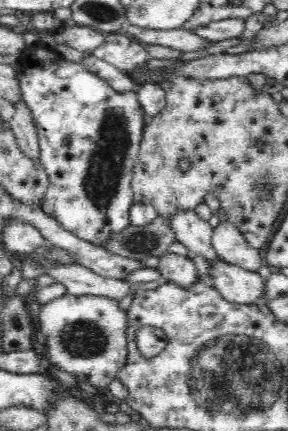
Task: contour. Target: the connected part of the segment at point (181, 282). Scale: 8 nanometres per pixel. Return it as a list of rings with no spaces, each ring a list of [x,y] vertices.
[[[168,253],[159,259],[156,268],[160,272],[161,281],[176,284],[180,289],[190,289],[200,281],[198,269],[194,266],[191,256],[184,257]]]

